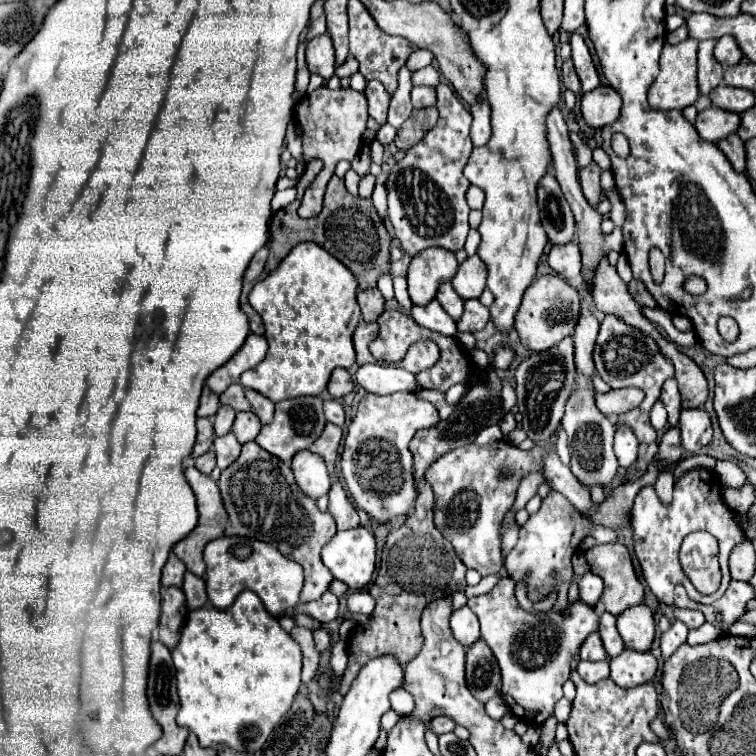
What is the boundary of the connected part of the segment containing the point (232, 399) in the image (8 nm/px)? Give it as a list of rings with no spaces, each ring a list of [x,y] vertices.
[[[240,384],[228,386],[228,390],[220,394],[220,404],[226,404],[226,406],[236,408],[236,412],[240,412],[240,410],[250,410],[248,400],[244,398],[244,388],[242,388]]]

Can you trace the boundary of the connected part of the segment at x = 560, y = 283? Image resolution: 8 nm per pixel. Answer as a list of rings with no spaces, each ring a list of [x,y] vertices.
[[[546,274],[536,278],[532,286],[524,292],[522,304],[514,316],[514,328],[524,348],[532,352],[544,352],[554,348],[562,338],[570,336],[576,328],[578,318],[580,318],[578,290],[558,274]]]

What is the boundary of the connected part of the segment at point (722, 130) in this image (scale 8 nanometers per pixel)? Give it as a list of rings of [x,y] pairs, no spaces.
[[[710,106],[702,112],[698,112],[694,126],[696,126],[702,140],[718,142],[738,130],[740,116],[736,112],[728,112],[728,110]]]

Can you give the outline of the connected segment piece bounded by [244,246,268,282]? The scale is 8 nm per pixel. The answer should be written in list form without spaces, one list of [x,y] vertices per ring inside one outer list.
[[[264,246],[262,250],[258,250],[258,252],[254,254],[254,258],[252,258],[250,266],[246,268],[244,280],[248,280],[248,282],[254,282],[254,280],[256,280],[256,278],[262,274],[262,270],[264,270],[264,264],[266,264],[266,258],[268,258],[268,246]]]

